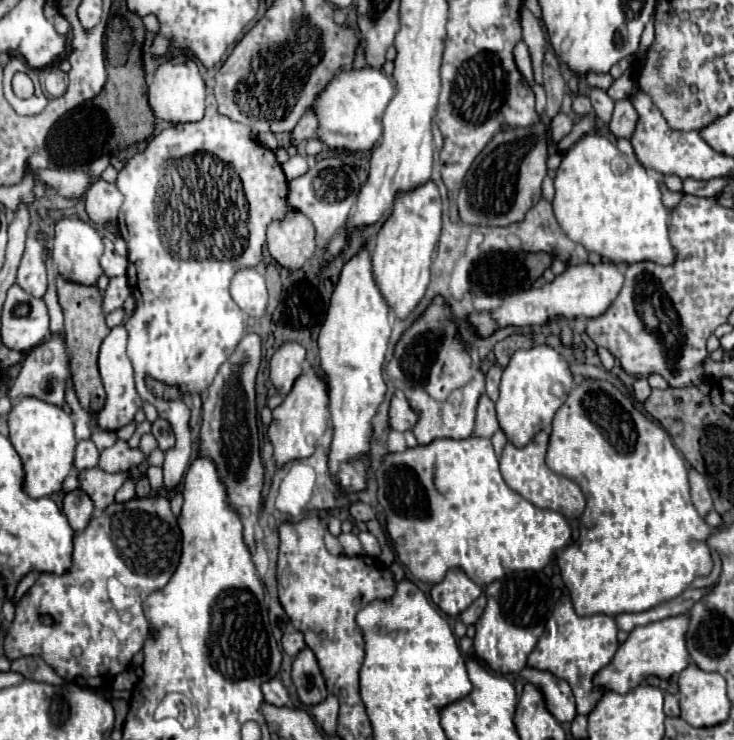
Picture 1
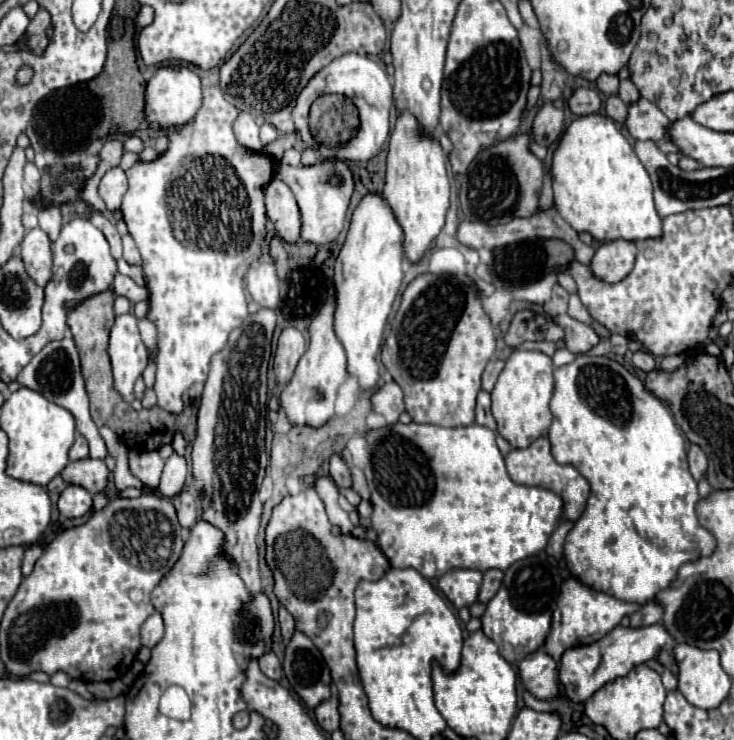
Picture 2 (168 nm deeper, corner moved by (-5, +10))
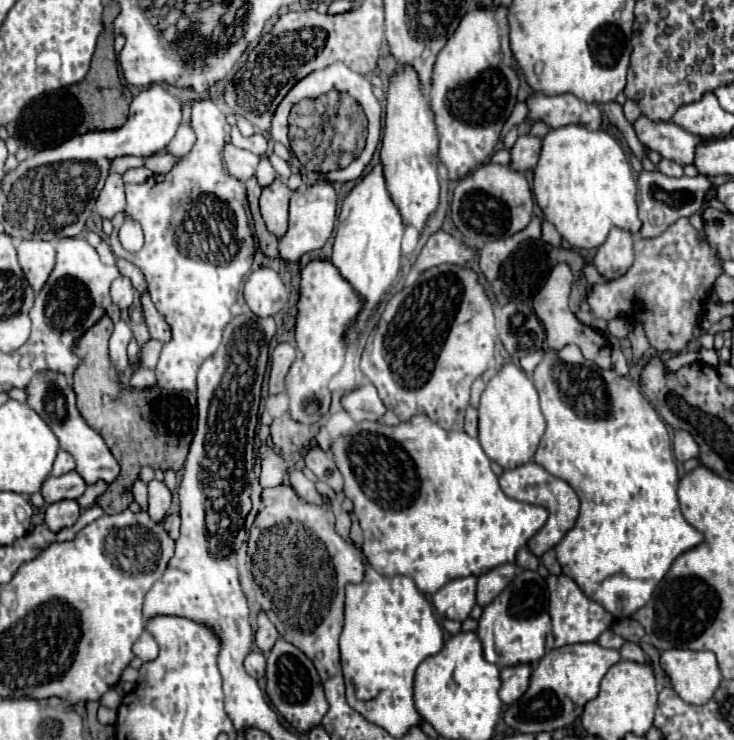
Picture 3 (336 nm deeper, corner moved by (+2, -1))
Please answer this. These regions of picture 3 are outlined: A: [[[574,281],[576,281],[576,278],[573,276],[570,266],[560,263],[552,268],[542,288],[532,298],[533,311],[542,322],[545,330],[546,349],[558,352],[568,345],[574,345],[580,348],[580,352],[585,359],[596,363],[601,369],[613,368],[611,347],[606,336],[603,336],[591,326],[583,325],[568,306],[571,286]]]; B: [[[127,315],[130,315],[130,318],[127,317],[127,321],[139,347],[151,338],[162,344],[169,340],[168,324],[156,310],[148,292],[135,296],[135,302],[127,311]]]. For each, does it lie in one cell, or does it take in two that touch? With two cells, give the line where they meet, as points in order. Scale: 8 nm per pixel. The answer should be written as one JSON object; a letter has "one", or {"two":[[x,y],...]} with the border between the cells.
{"A":"one","B":{"two":[[138,295],[146,328],[151,337]]}}

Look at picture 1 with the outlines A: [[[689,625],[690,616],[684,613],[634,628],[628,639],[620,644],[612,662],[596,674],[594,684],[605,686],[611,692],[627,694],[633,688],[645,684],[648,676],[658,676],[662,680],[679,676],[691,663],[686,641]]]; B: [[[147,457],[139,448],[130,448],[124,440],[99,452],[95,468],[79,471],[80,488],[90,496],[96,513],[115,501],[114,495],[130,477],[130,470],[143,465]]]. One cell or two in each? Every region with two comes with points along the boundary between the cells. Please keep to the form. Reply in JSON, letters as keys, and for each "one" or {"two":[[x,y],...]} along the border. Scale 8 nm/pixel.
{"A":"one","B":{"two":[[97,466],[110,472],[129,471]]}}

